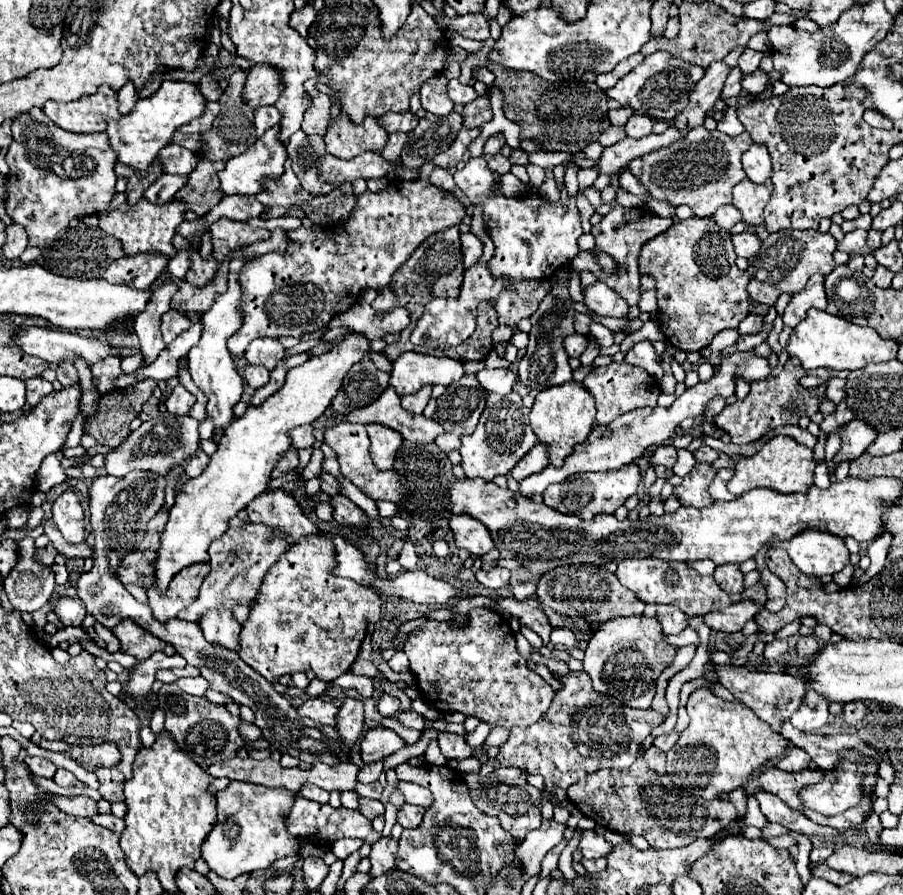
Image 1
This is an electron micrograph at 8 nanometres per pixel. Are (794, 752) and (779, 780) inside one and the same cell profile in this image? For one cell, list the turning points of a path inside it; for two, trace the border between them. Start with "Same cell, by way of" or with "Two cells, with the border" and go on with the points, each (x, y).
Two cells, with the border (772, 764), (775, 767), (777, 767), (777, 769), (782, 769), (783, 771), (793, 773), (804, 771), (806, 768), (809, 768), (813, 765)

